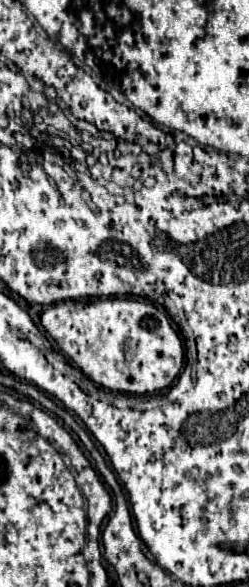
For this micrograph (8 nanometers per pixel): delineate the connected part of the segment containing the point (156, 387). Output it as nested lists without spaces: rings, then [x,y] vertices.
[[[107,297],[107,299],[77,299],[77,301],[61,301],[55,307],[49,307],[41,315],[41,325],[45,331],[57,341],[61,351],[73,359],[73,363],[91,377],[97,385],[107,387],[119,393],[159,393],[167,389],[173,379],[179,375],[183,365],[183,345],[179,335],[169,323],[167,313],[151,301],[137,301],[137,299],[121,299],[121,297]]]

